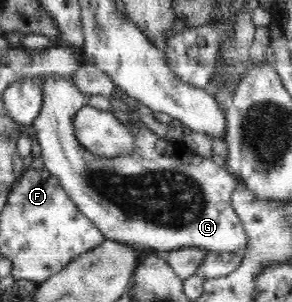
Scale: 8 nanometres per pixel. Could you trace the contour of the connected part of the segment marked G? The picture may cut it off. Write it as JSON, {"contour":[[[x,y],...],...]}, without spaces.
{"contour":[[[47,76],[43,83],[43,106],[31,129],[37,134],[46,170],[55,176],[65,193],[81,212],[97,226],[105,239],[137,248],[155,250],[164,255],[171,250],[195,246],[211,252],[227,252],[243,256],[249,248],[249,236],[232,205],[236,178],[221,168],[212,157],[195,154],[182,145],[159,138],[144,123],[134,132],[136,148],[129,156],[100,157],[81,147],[74,132],[77,112],[88,104],[88,98],[67,77]]]}

